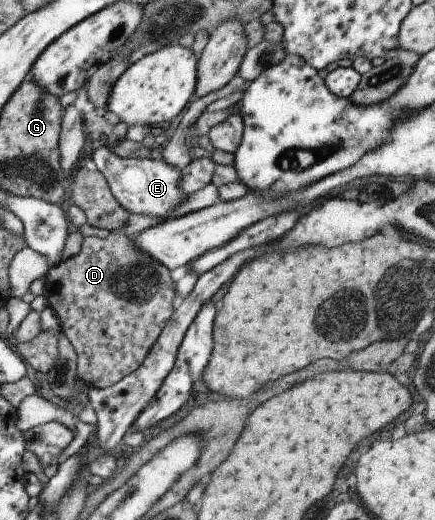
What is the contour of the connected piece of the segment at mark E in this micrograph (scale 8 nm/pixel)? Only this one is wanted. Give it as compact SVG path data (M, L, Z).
M106 145L96 148L91 155L91 159L96 166L96 170L104 176L110 193L130 214L151 215L165 219L187 196L179 187L180 170L164 163L162 159L122 158Z

